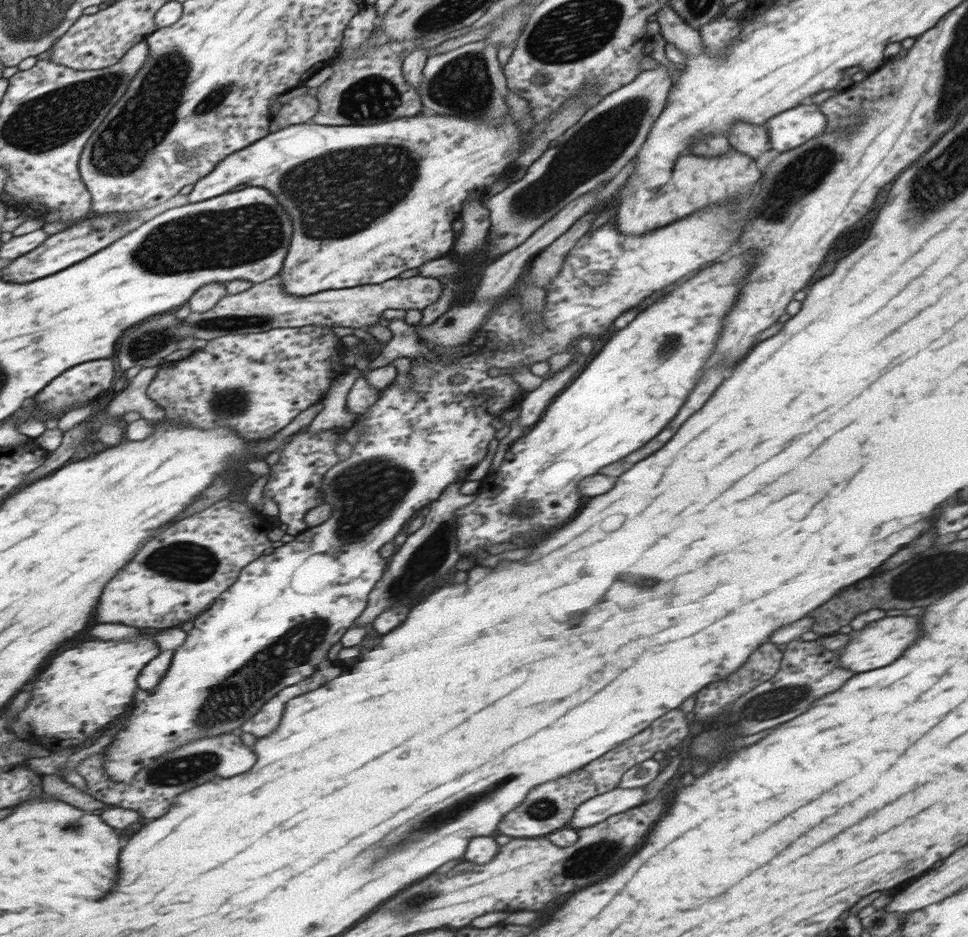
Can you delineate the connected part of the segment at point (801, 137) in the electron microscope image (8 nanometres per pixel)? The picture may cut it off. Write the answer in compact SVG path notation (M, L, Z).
M797 106L769 120L769 144L773 150L785 152L807 142L807 138L817 136L826 125L825 115L819 112L817 106Z

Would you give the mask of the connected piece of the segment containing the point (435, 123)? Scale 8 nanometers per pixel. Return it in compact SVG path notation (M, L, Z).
M413 116L409 120L393 120L393 122L385 122L385 124L367 124L367 126L325 126L323 124L294 124L278 130L277 134L269 134L256 143L249 145L243 152L235 152L229 155L229 160L223 159L221 168L217 168L217 172L211 172L209 176L205 176L205 180L199 180L199 184L188 194L188 203L197 204L205 200L211 200L233 191L238 191L241 184L245 186L263 186L271 190L281 204L285 204L285 208L289 208L289 212L293 212L293 224L297 224L295 228L295 236L293 236L293 248L289 250L289 260L285 262L285 272L281 272L283 280L285 280L285 292L295 294L295 296L311 296L311 294L319 294L323 290L335 290L335 288L353 288L359 284L381 284L385 280L397 277L403 270L409 268L417 268L419 264L431 260L431 258L439 258L443 252L447 252L453 244L453 232L451 232L451 222L453 218L457 218L457 206L465 202L467 196L473 195L473 186L477 192L486 192L489 184L495 180L495 176L517 156L521 155L523 144L519 144L519 140L523 138L523 134L519 132L519 128L515 124L511 124L509 116L503 124L493 126L493 124L485 124L479 120L463 120L463 118L453 118L453 116Z

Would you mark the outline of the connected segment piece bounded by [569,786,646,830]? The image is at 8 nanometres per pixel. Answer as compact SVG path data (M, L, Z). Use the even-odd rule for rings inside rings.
M645 786L613 788L609 792L593 796L592 799L581 803L581 808L573 811L573 818L569 819L569 826L576 830L587 828L587 826L593 826L605 820L611 814L629 810L642 803L645 792Z

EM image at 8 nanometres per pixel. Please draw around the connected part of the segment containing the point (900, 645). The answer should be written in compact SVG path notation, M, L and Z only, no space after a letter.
M887 616L877 622L869 622L867 626L863 626L861 630L849 636L849 640L839 652L836 664L839 668L851 670L851 672L865 672L865 670L887 666L907 648L907 644L911 644L917 638L917 634L919 634L919 626L917 626L917 620L911 616Z

